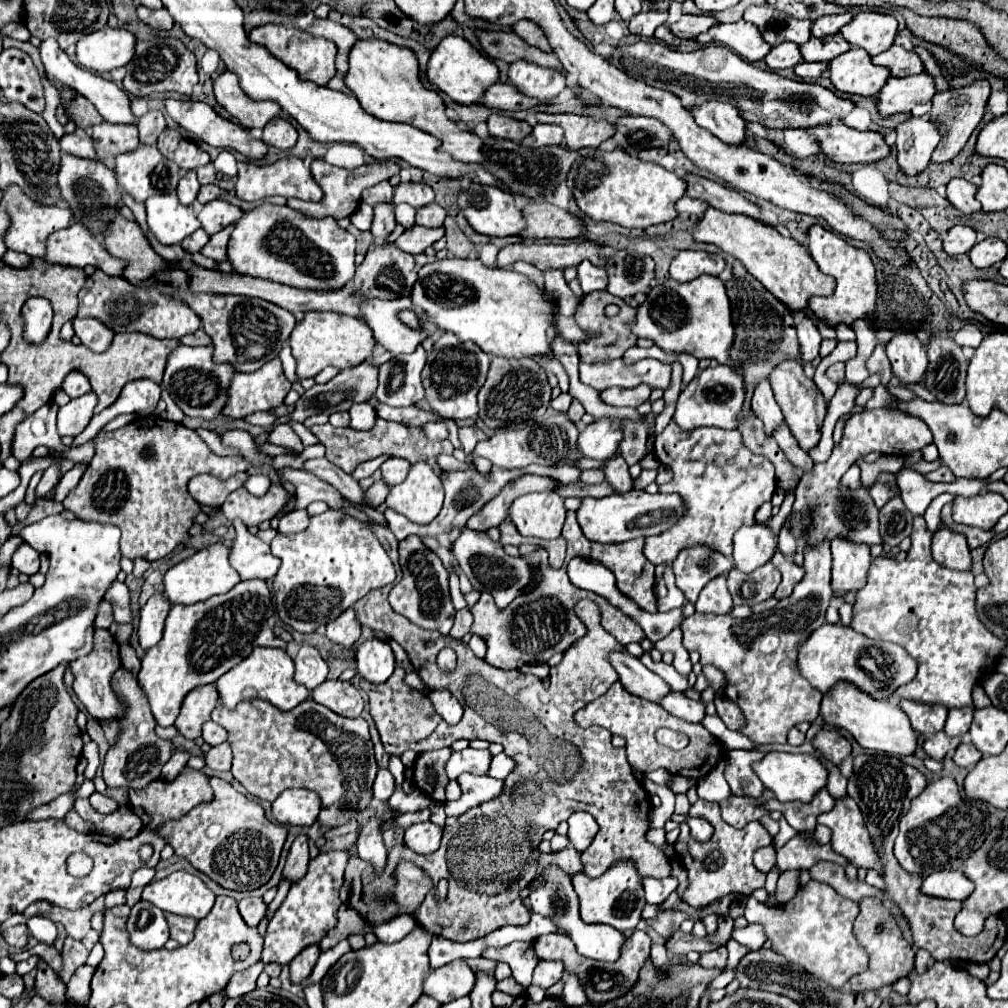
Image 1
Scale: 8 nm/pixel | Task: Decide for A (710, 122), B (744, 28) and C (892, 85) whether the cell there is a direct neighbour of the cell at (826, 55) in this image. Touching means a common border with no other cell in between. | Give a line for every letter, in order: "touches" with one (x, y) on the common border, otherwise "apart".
A: apart
B: apart
C: apart

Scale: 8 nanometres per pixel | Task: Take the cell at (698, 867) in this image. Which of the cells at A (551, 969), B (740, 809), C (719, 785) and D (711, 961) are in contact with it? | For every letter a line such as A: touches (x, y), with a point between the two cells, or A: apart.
A: apart
B: touches (731, 824)
C: touches (708, 800)
D: apart

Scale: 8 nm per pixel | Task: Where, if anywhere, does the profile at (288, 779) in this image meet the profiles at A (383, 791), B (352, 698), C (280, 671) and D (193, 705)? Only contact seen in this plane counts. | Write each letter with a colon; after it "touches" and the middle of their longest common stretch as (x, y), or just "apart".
A: touches (373, 782)
B: touches (333, 710)
C: touches (264, 700)
D: touches (212, 711)

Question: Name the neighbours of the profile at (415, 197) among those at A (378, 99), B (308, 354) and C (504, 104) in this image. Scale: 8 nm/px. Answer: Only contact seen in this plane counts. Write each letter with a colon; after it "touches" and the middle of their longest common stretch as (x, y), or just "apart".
A: apart
B: apart
C: apart

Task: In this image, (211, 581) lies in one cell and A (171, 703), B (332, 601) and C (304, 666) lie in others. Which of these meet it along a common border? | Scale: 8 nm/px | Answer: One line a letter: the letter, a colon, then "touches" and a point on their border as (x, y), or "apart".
A: touches (207, 598)
B: apart
C: apart

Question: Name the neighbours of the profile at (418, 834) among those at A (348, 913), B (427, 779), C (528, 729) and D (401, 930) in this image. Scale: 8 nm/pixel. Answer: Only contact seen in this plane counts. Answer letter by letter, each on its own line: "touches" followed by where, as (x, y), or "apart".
A: apart
B: apart
C: touches (428, 853)
D: apart

